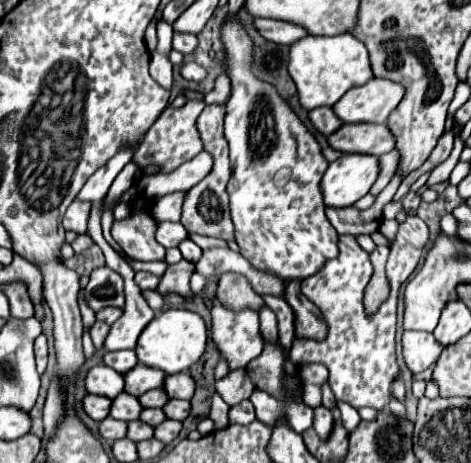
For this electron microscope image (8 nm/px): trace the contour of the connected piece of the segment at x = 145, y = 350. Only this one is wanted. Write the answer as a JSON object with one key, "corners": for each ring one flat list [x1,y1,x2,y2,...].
{"corners":[[165,310,159,316,155,316,145,330,141,332,135,352,141,364,151,366,151,368,159,368,165,374,177,374,177,372,185,372,189,370,191,364,195,364,203,350,205,350,205,342,207,342,207,328,205,322,199,314,189,312,189,310]]}

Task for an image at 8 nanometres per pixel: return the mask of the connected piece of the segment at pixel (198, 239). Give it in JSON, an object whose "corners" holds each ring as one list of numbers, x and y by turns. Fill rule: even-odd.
{"corners":[[189,234,189,238,199,246,199,248,213,248,213,246,227,246,225,240,219,238,209,238,209,236,199,236,199,234]]}

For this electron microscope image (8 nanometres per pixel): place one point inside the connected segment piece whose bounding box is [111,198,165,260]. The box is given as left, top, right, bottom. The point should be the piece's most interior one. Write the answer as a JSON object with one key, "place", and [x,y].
{"place":[136,234]}

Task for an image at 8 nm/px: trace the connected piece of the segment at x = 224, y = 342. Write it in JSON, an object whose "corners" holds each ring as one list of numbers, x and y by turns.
{"corners":[[215,300,211,316,211,338,221,352,221,358,229,364,229,370,247,368,251,358,257,358,265,348,259,328,259,314,253,310,231,312]]}

